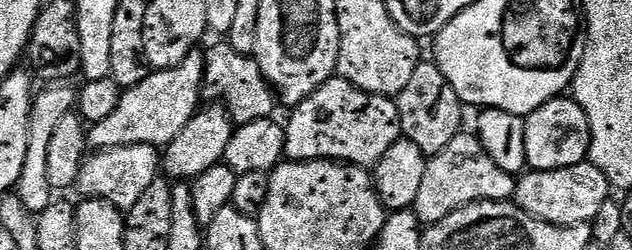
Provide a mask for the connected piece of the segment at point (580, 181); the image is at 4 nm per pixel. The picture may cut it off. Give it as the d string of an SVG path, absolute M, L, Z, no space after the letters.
M584 162L579 165L571 165L567 169L555 169L554 171L534 171L522 174L517 179L515 202L519 209L523 209L531 217L539 221L547 221L556 227L570 227L580 223L592 224L593 218L603 209L603 205L610 202L611 188L607 177L594 163Z

